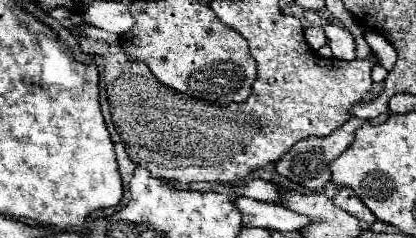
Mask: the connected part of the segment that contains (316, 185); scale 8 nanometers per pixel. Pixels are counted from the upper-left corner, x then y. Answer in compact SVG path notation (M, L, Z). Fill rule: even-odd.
M380 114L380 116L368 118L368 120L350 118L340 130L332 132L328 138L306 138L306 140L300 140L300 142L296 142L296 144L292 146L292 150L288 150L288 154L286 154L284 158L280 158L280 160L276 162L276 172L282 174L282 176L286 176L288 180L292 180L292 182L296 182L296 184L308 188L308 190L320 190L320 188L324 188L324 186L330 182L330 176L332 176L332 172L330 172L330 162L336 160L342 152L346 152L346 150L350 148L350 144L354 142L356 130L358 130L360 126L364 126L366 122L370 122L370 124L382 124L382 122L388 120L388 116L390 116L390 114Z

